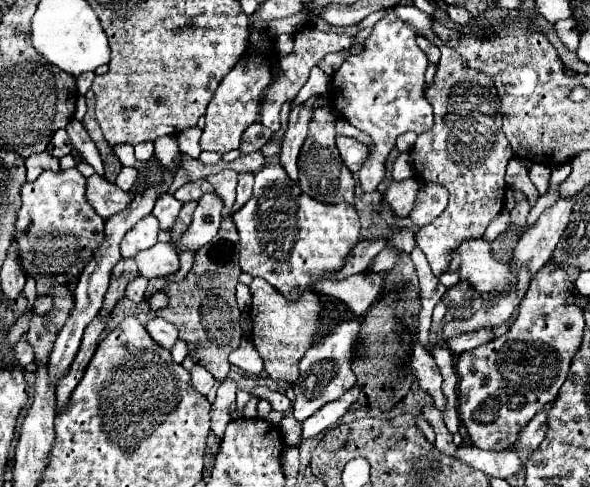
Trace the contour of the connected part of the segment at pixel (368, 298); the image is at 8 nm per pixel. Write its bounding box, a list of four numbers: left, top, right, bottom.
[313,273,383,315]

